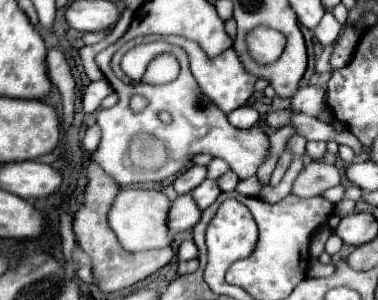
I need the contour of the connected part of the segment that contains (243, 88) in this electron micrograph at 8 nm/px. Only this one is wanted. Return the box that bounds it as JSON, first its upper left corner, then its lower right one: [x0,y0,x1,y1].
[172,37,256,113]

